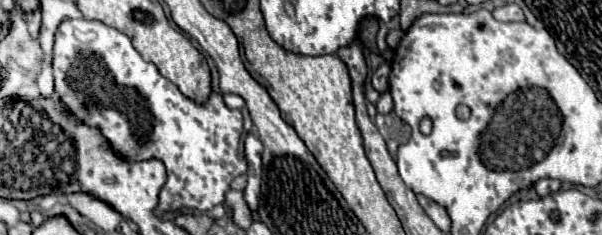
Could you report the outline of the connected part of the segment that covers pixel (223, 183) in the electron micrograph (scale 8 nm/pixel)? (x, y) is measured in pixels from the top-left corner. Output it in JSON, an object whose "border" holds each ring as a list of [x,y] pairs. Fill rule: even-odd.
{"border":[[[63,20],[55,34],[53,74],[59,98],[79,120],[97,126],[117,154],[127,156],[129,160],[159,158],[165,164],[167,182],[159,194],[159,210],[211,210],[223,202],[233,178],[247,172],[247,162],[241,156],[241,112],[225,106],[219,88],[201,104],[183,96],[171,80],[159,74],[155,64],[141,58],[123,32],[109,28],[99,20]]]}

